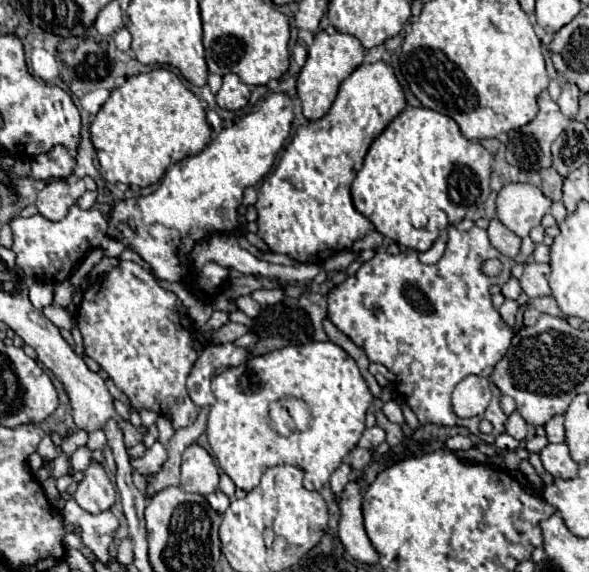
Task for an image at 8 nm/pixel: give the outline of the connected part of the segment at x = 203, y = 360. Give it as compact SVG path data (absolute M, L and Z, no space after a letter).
M208 344L200 352L192 372L188 376L186 388L196 406L212 406L216 402L210 382L216 374L226 368L240 366L248 360L248 350L238 348L234 344Z

